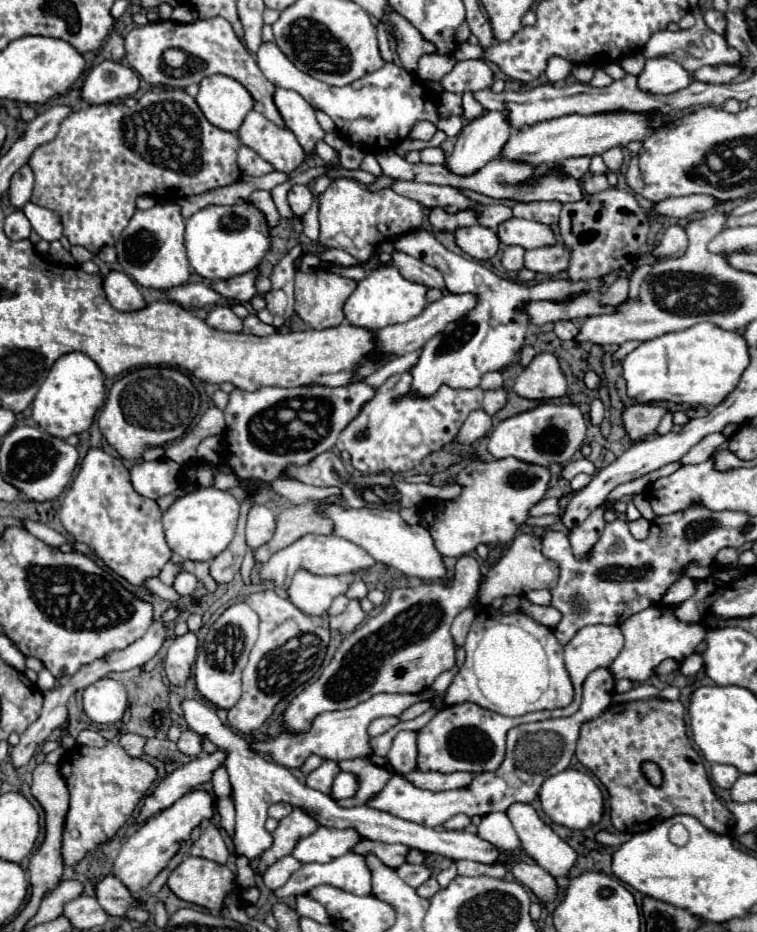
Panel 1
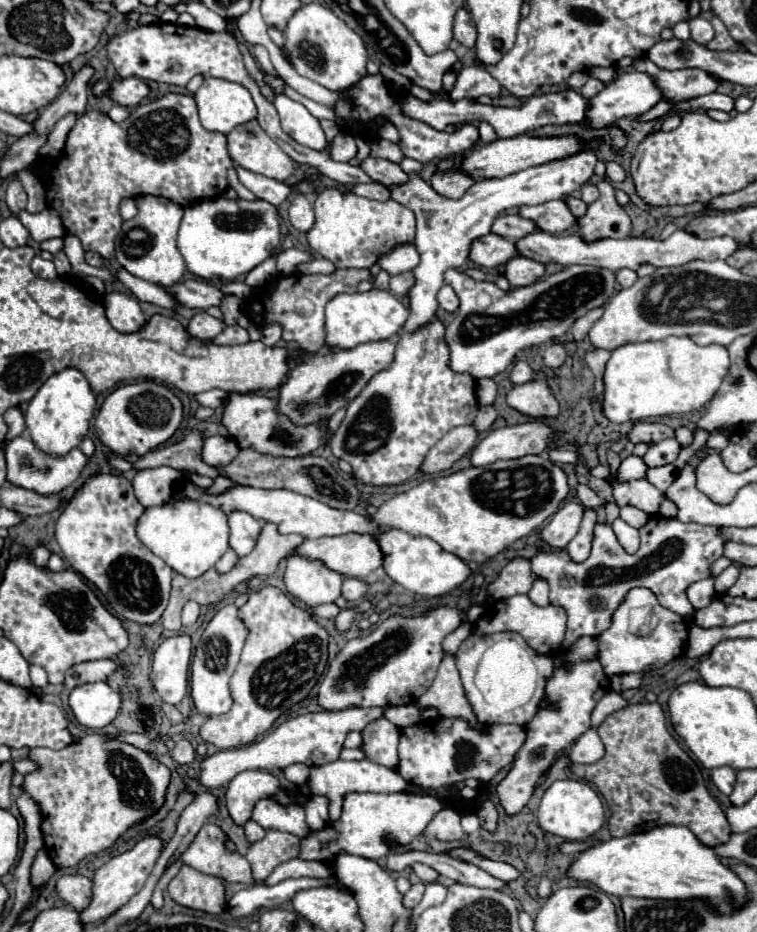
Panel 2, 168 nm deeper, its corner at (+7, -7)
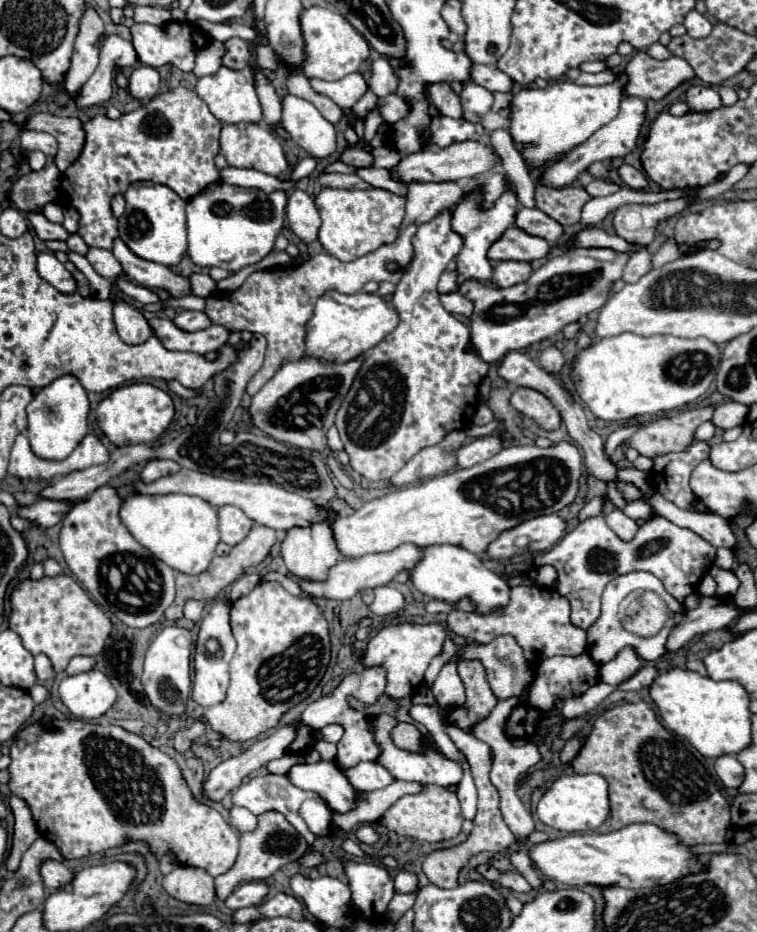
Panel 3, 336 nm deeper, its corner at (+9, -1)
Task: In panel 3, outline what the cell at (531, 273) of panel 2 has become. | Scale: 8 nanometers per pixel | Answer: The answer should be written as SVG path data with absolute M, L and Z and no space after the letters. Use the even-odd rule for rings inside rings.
M500 261L494 267L494 275L492 275L492 283L496 287L512 287L518 283L524 283L532 273L530 263L524 261Z

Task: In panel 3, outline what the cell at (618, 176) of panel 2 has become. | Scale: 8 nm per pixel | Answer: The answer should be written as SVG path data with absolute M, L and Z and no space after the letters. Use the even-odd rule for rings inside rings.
M622 165L620 169L618 169L618 175L620 175L620 179L628 185L628 187L632 187L632 189L650 189L650 183L648 183L648 177L642 173L642 171L638 171L638 169L634 169L634 167L630 167L630 165Z

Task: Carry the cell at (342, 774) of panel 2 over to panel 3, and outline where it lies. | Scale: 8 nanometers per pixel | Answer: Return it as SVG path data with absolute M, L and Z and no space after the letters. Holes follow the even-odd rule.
M358 763L356 767L350 767L344 771L346 779L352 783L354 789L358 791L374 791L374 789L384 789L388 787L394 779L388 773L388 769L380 767L380 763Z

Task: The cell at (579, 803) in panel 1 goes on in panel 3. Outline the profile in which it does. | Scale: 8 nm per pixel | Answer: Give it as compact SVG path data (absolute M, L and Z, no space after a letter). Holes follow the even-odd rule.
M588 773L588 775L564 775L544 793L544 797L538 803L538 817L542 823L564 831L564 833L586 833L598 829L608 813L608 783L602 775Z

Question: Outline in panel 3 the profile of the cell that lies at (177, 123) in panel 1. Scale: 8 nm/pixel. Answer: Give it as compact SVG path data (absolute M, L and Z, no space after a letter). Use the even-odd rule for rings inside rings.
M186 87L160 93L120 119L96 115L86 121L84 149L76 163L62 173L64 183L60 187L68 203L80 213L78 235L86 245L112 249L112 239L118 237L118 219L112 215L110 199L116 193L124 193L130 183L164 183L184 201L196 197L210 183L216 183L220 173L214 165L214 155L220 149L220 129L222 125L210 113L208 105Z

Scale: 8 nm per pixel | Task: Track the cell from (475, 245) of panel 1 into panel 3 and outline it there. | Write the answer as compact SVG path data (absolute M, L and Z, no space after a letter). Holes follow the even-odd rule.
M510 227L502 235L502 239L498 239L490 247L488 257L492 261L504 261L504 259L512 259L512 261L534 261L534 259L546 257L548 253L550 253L550 245L548 245L546 239L528 235L520 227Z

